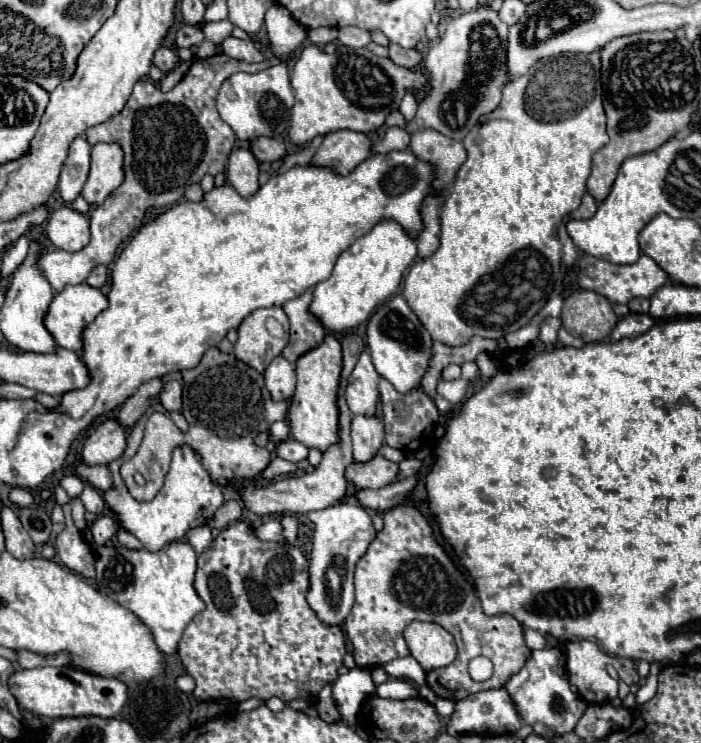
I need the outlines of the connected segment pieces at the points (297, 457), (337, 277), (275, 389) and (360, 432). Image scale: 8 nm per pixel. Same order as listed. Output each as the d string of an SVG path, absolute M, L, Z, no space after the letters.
M288 438L284 442L278 444L276 448L276 454L288 462L300 462L300 460L306 460L308 456L308 448L302 444L302 442L296 442L294 438Z
M380 220L364 238L358 238L348 250L344 250L338 256L330 278L320 282L314 288L314 300L312 300L310 310L320 318L320 322L324 324L328 332L348 332L356 328L358 324L362 324L382 302L388 300L396 292L404 270L414 262L414 258L416 258L416 238L410 236L410 232L404 230L398 222Z
M276 356L264 372L264 382L274 400L288 400L296 388L294 364L290 364L284 356Z
M380 416L352 418L352 446L354 462L370 460L384 444L384 420Z

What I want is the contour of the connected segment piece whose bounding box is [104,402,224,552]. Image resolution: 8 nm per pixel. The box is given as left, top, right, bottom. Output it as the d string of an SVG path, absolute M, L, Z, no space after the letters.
M158 402L152 404L152 408L148 408L148 412L128 432L126 452L116 462L110 464L110 472L112 472L114 484L112 484L110 490L104 492L104 500L106 500L108 508L116 514L120 526L124 530L128 530L130 534L134 534L144 544L146 550L156 552L156 550L162 550L164 546L168 546L174 540L182 540L190 528L196 528L196 526L206 524L208 518L210 518L210 514L214 516L214 512L222 506L224 498L222 498L220 486L210 480L210 476L204 470L202 462L198 460L196 452L190 446L186 446L186 444L174 448L174 452L172 452L172 466L170 466L170 472L166 474L166 482L164 482L162 490L156 494L156 498L152 502L136 502L128 494L128 490L126 490L126 486L124 486L118 470L120 470L120 464L130 458L130 446L140 446L146 418L152 412L164 412L164 408Z

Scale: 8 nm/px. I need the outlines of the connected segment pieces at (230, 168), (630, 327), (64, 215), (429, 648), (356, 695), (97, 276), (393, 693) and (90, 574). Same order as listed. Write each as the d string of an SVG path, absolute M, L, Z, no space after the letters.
M246 148L232 150L228 158L226 177L240 196L252 196L258 190L258 160Z
M628 314L616 324L616 328L610 334L610 340L634 338L644 334L644 330L650 330L652 326L654 326L654 318L650 314Z
M62 206L48 220L48 238L60 250L78 252L90 242L88 218L68 206Z
M410 622L404 630L404 640L410 656L424 668L424 672L444 668L456 658L456 642L450 632L432 622Z
M352 668L346 674L338 676L338 680L332 686L332 696L336 700L338 712L342 720L346 720L350 726L356 724L356 716L360 712L360 706L366 698L376 694L376 686L370 678L370 670Z
M96 266L96 268L90 272L90 276L86 278L86 282L88 282L90 286L94 286L94 288L102 288L104 282L106 282L106 278L108 278L108 268L106 268L106 266Z
M388 680L378 686L378 696L380 698L394 698L394 700L404 700L404 698L416 698L418 690L414 684L406 680Z
M70 504L64 506L64 516L66 516L66 528L56 536L58 556L70 570L76 570L84 578L94 578L94 554L72 522Z

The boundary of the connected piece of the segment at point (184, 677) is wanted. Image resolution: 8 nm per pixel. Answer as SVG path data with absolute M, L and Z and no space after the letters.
M182 670L182 674L176 678L176 686L178 686L182 692L190 694L190 692L196 688L196 680L194 680L186 670Z

